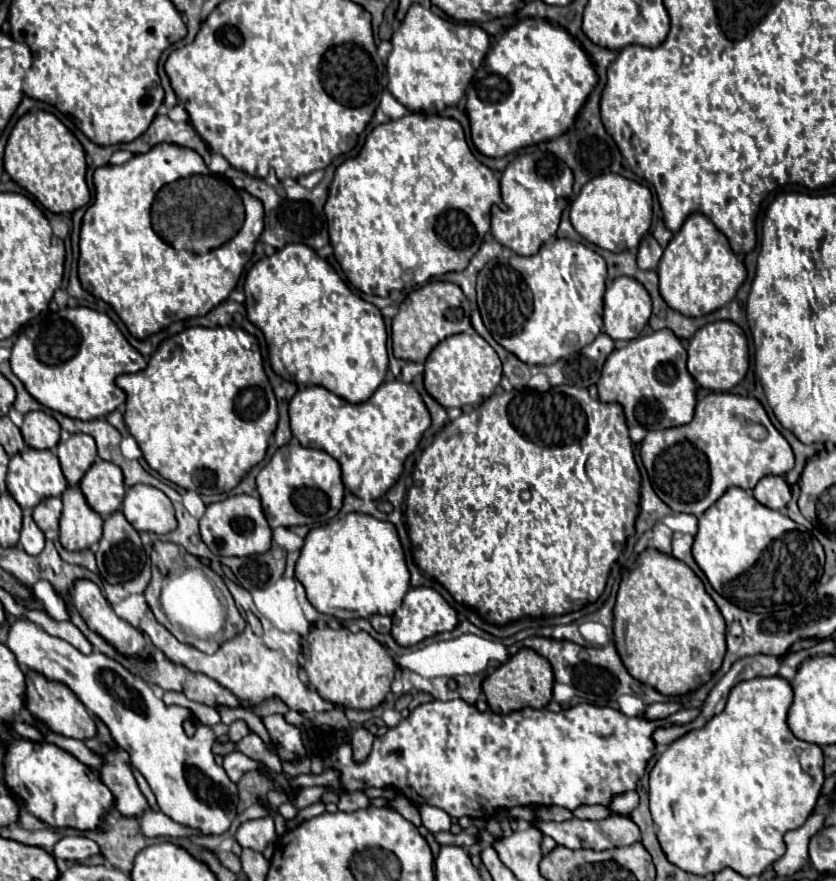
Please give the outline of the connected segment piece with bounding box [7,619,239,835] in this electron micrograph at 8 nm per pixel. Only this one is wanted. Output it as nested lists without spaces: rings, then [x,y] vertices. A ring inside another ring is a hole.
[[[27,619],[11,625],[7,647],[25,669],[41,673],[47,681],[67,685],[85,709],[107,725],[113,741],[129,753],[131,763],[147,779],[161,811],[167,817],[175,823],[201,829],[205,835],[223,835],[229,831],[233,819],[237,817],[239,793],[225,769],[215,763],[211,751],[217,737],[225,733],[225,727],[197,723],[187,707],[165,705],[147,681],[127,671],[115,659],[99,651],[85,655],[67,641],[51,637]],[[185,721],[195,725],[193,737],[185,733]]]

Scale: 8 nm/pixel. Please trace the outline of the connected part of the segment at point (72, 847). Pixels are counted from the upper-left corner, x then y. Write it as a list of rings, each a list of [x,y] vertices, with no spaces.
[[[63,837],[55,845],[55,857],[65,859],[65,861],[85,861],[93,855],[99,855],[99,847],[95,841],[87,837]]]

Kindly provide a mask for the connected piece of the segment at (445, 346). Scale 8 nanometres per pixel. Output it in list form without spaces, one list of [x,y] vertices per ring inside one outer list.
[[[451,335],[439,343],[425,361],[425,389],[445,409],[483,403],[493,395],[501,377],[501,361],[495,349],[479,335]]]

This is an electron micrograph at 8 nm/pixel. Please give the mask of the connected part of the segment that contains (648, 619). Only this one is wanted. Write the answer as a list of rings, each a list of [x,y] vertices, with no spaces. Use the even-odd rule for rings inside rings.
[[[645,549],[637,559],[637,567],[621,581],[615,603],[613,635],[615,647],[627,671],[637,681],[651,685],[669,697],[685,695],[707,683],[721,667],[725,655],[725,619],[715,601],[705,591],[703,581],[683,561],[657,549]]]

